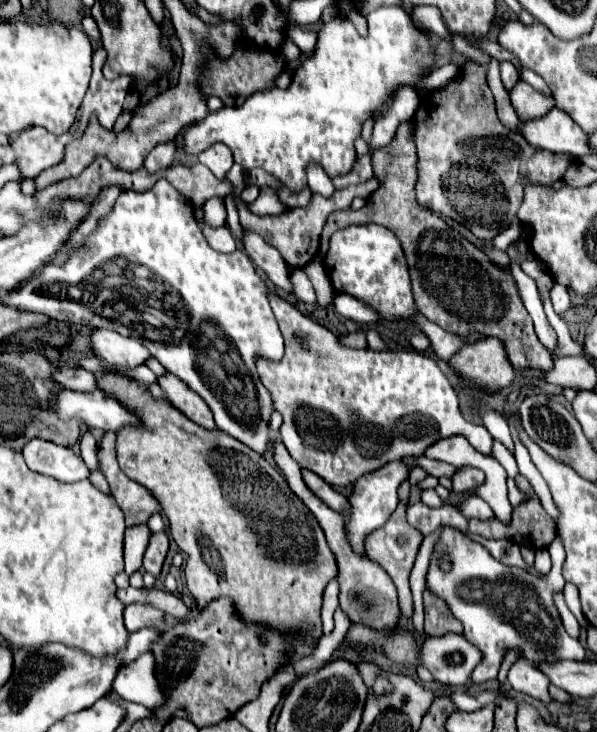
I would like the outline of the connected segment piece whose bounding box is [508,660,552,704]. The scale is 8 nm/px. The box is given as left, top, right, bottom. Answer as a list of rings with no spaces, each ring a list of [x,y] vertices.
[[[516,660],[508,672],[508,680],[512,684],[514,690],[522,692],[522,694],[528,694],[544,704],[550,704],[552,698],[548,694],[548,678],[540,672],[540,670],[534,670],[526,660]]]

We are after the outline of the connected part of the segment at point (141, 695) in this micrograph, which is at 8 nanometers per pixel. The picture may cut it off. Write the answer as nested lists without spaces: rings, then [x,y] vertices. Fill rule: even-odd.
[[[138,656],[132,664],[128,664],[128,668],[120,668],[120,672],[116,672],[116,680],[112,682],[112,690],[124,700],[142,704],[150,710],[162,706],[164,694],[160,692],[154,676],[154,656]]]

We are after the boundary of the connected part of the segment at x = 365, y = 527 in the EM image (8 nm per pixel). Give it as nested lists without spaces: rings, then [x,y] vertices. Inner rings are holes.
[[[394,460],[394,462],[388,462],[388,464],[384,464],[382,468],[378,468],[374,472],[364,474],[354,484],[354,490],[348,494],[350,510],[342,512],[342,518],[344,518],[344,524],[346,524],[348,542],[352,544],[352,550],[356,554],[364,554],[364,538],[370,532],[374,532],[376,528],[384,526],[386,520],[390,518],[390,514],[396,510],[396,504],[398,504],[398,486],[406,478],[408,478],[408,470],[406,470],[404,462]]]

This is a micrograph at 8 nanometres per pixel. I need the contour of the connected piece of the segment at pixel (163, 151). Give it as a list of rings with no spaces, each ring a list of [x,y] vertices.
[[[174,140],[156,144],[156,148],[146,156],[146,160],[144,160],[144,168],[146,168],[148,172],[158,172],[160,168],[170,166],[170,164],[174,162],[176,150],[178,150],[178,148],[176,148],[176,142],[174,142]]]

